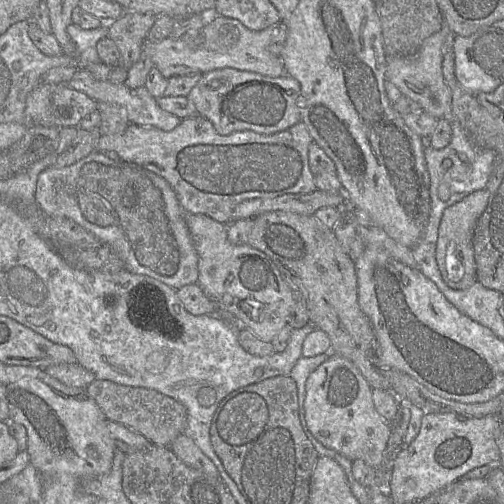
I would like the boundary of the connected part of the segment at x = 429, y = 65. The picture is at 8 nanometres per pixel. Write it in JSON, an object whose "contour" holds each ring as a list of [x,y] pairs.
{"contour":[[[438,31],[421,44],[418,51],[409,56],[386,56],[386,79],[411,100],[417,102],[422,111],[437,119],[449,117],[452,96],[442,72],[442,47],[445,41],[443,32]]]}

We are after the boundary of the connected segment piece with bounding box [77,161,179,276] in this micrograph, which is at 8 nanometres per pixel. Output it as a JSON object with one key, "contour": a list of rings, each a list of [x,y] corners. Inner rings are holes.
{"contour":[[[124,161],[114,166],[89,162],[80,171],[77,197],[81,212],[89,222],[122,228],[141,265],[164,276],[177,272],[179,251],[164,211],[161,192],[142,168]]]}

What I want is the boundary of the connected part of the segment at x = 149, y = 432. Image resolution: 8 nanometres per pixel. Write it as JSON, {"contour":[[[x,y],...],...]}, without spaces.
{"contour":[[[95,379],[85,389],[109,421],[120,423],[142,434],[153,445],[170,447],[171,443],[186,429],[187,410],[185,406],[158,391],[100,379]]]}

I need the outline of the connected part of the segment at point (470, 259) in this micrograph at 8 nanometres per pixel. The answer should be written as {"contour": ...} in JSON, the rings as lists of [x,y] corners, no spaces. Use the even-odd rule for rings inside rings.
{"contour":[[[486,189],[477,190],[447,207],[443,212],[438,229],[436,261],[443,280],[453,289],[467,289],[478,281],[473,235],[477,221],[487,207],[488,198],[489,193]]]}

